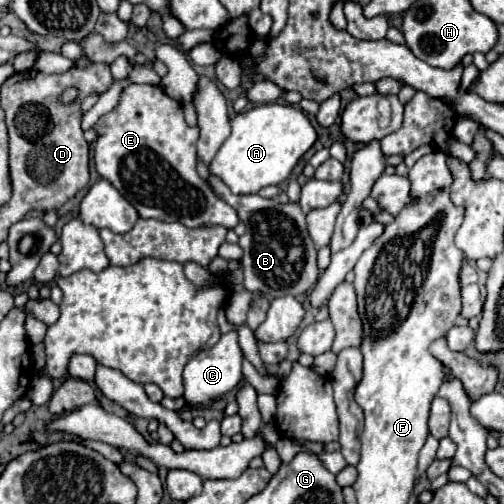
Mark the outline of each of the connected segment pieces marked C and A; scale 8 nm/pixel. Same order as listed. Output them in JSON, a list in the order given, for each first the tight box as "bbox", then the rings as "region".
[{"bbox":[184,332,242,406],"region":[[[236,332],[222,334],[218,344],[214,344],[210,350],[202,350],[196,354],[184,368],[184,400],[190,406],[210,406],[216,398],[228,394],[234,390],[242,380],[242,350],[238,346]]]},{"bbox":[210,104,316,194],"region":[[[264,104],[240,112],[230,122],[232,132],[210,162],[210,174],[220,178],[234,194],[256,194],[260,188],[284,182],[302,154],[316,142],[316,130],[304,112],[288,104]]]}]

